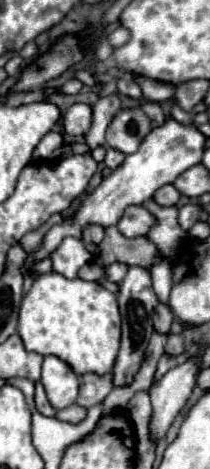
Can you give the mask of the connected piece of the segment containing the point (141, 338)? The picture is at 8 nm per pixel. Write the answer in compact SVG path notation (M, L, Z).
M131 266L127 276L121 282L117 300L119 300L119 308L121 308L121 330L123 330L123 336L121 336L121 350L119 350L117 362L113 366L113 378L115 378L115 386L121 386L121 384L129 384L133 380L135 372L141 368L147 340L153 334L151 312L155 310L155 304L159 304L159 300L157 300L155 292L153 292L151 272L147 268Z

